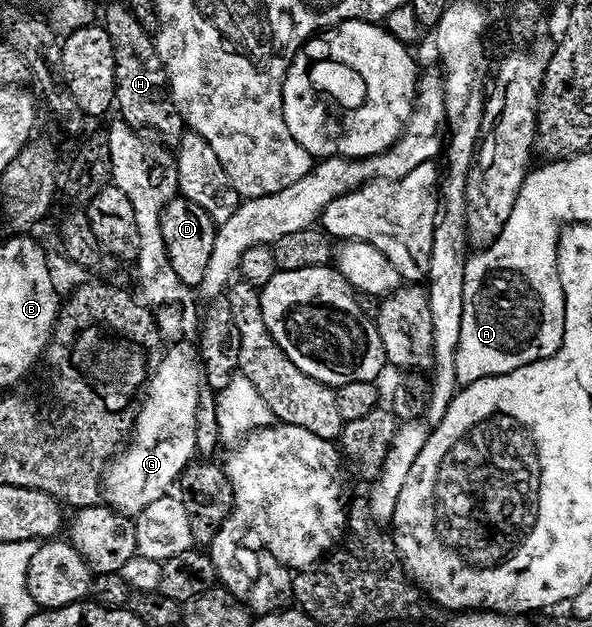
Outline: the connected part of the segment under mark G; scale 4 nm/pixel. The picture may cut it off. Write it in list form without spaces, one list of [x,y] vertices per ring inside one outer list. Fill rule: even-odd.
[[[172,346],[161,355],[147,378],[130,439],[108,462],[103,474],[103,499],[109,508],[135,518],[150,502],[169,495],[181,472],[193,463],[196,451],[196,415],[200,405],[202,372],[188,346]]]

